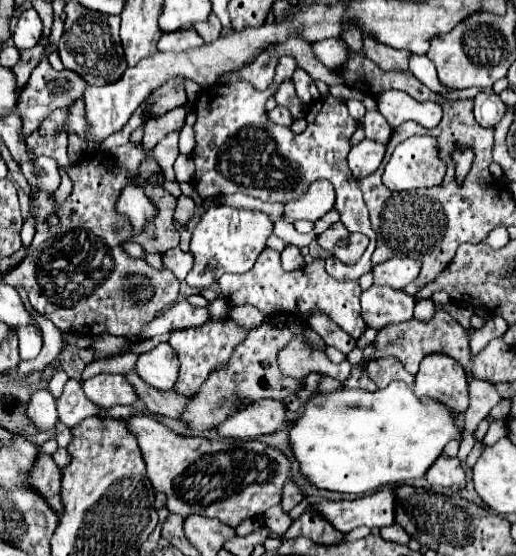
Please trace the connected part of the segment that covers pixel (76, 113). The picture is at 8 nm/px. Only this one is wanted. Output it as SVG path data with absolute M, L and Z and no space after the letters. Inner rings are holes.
M82 98L68 106L68 120L62 128L66 134L76 134L82 140L86 140L86 114L82 114L82 108L84 108Z

